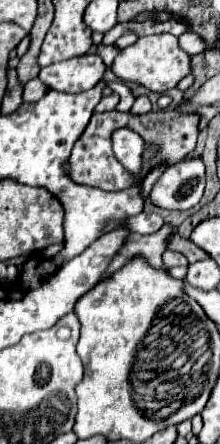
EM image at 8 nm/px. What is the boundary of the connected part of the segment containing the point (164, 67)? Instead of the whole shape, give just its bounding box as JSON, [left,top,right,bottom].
[112,34,192,94]

